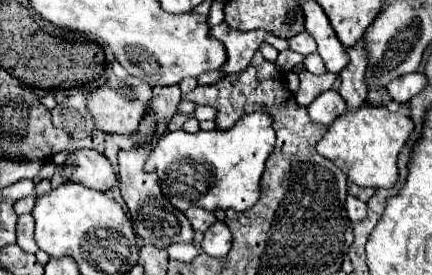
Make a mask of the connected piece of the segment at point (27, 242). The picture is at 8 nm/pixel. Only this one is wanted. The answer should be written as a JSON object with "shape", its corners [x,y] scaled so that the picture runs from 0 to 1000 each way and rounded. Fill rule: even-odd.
{"shape":[[[51,778],[42,793],[37,844],[42,844],[42,895],[56,916],[83,924],[88,895],[83,895],[83,873],[79,873],[79,793],[74,793],[74,778]]]}

